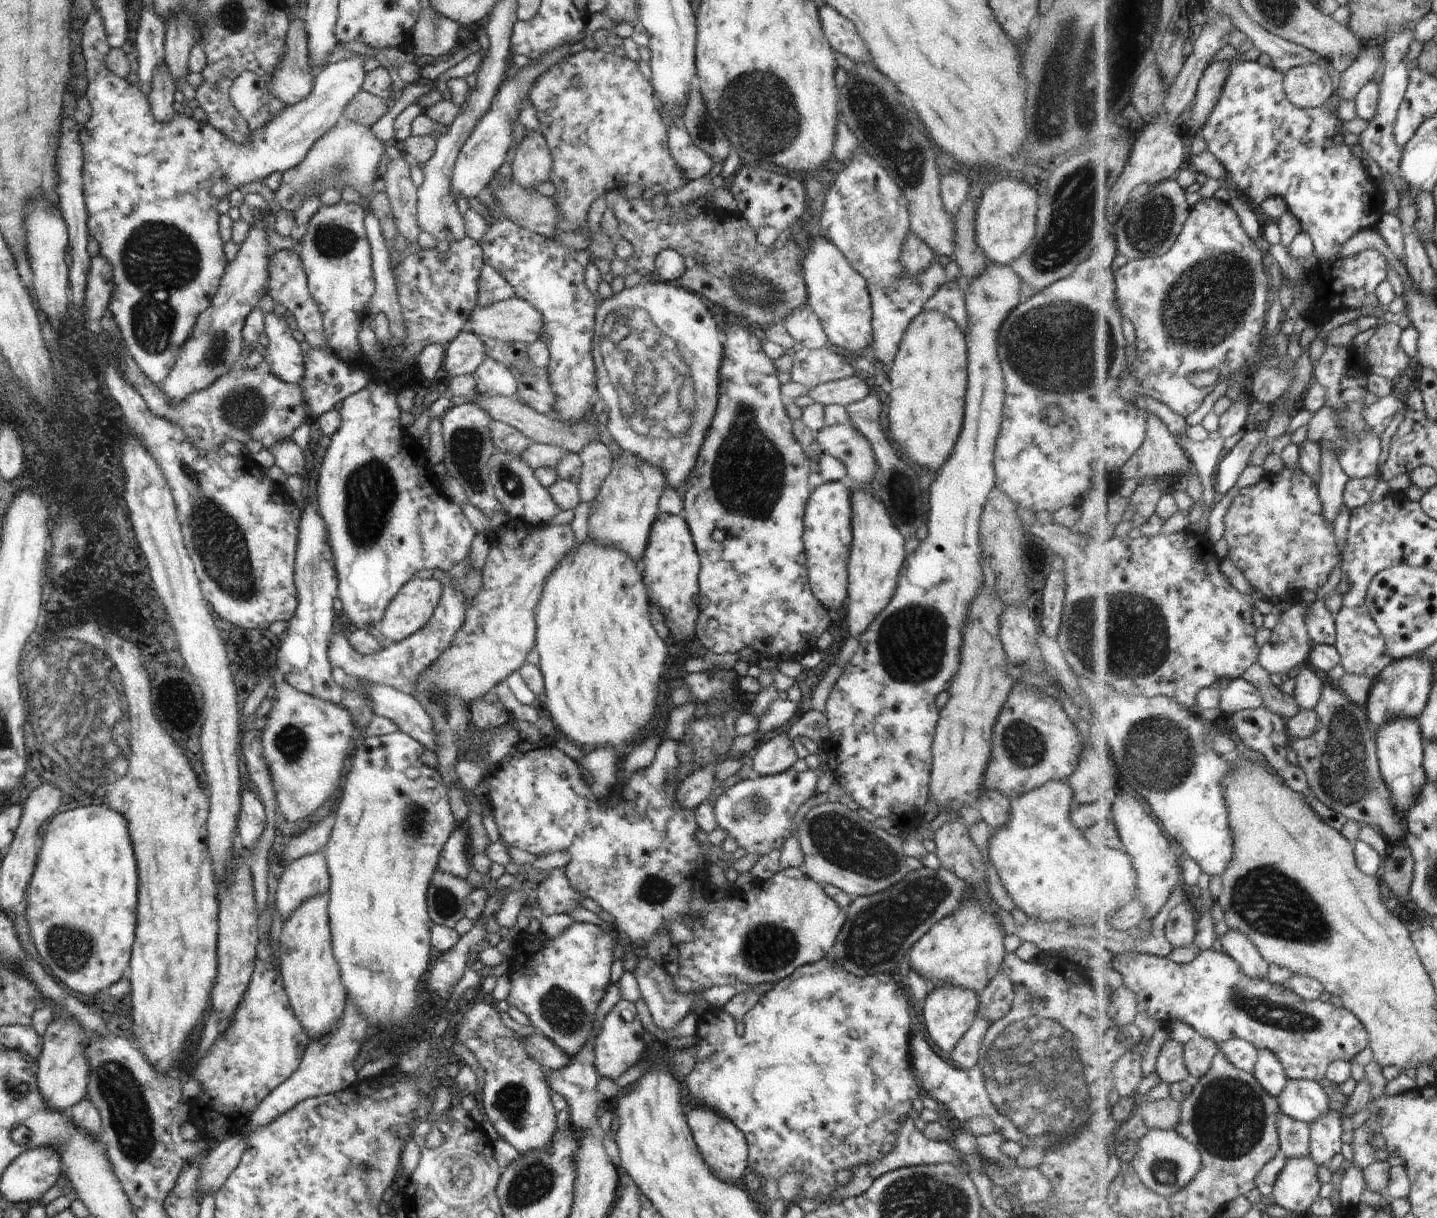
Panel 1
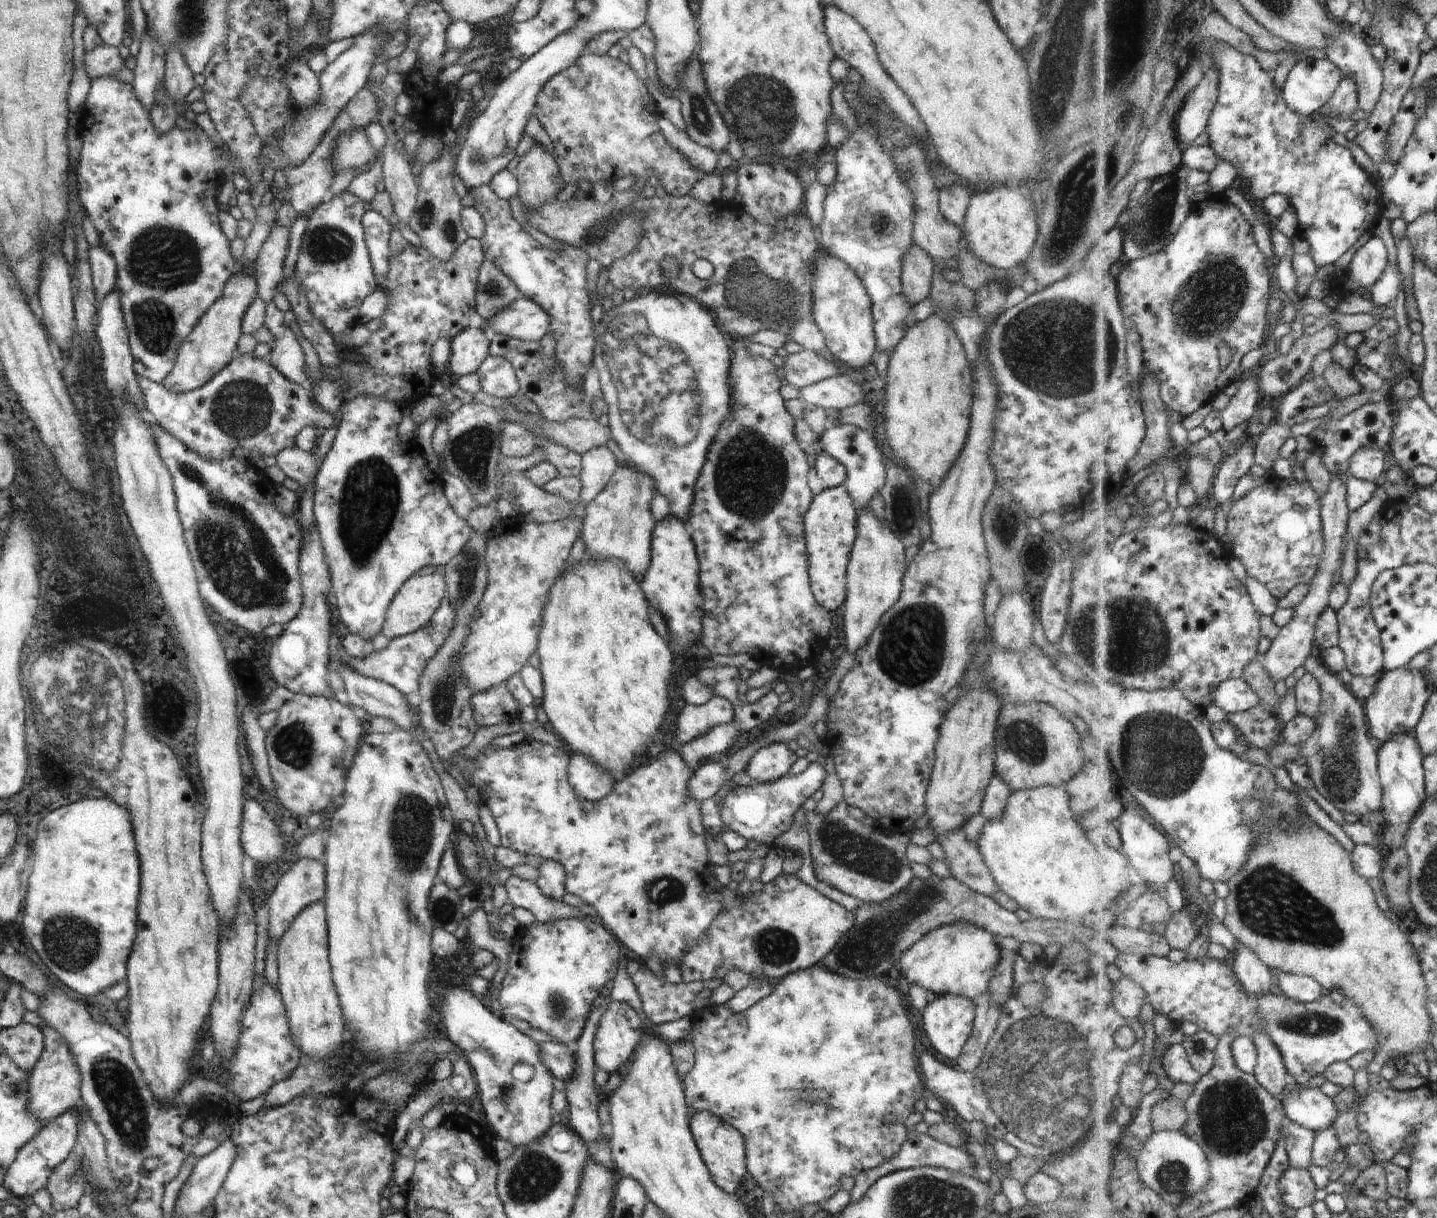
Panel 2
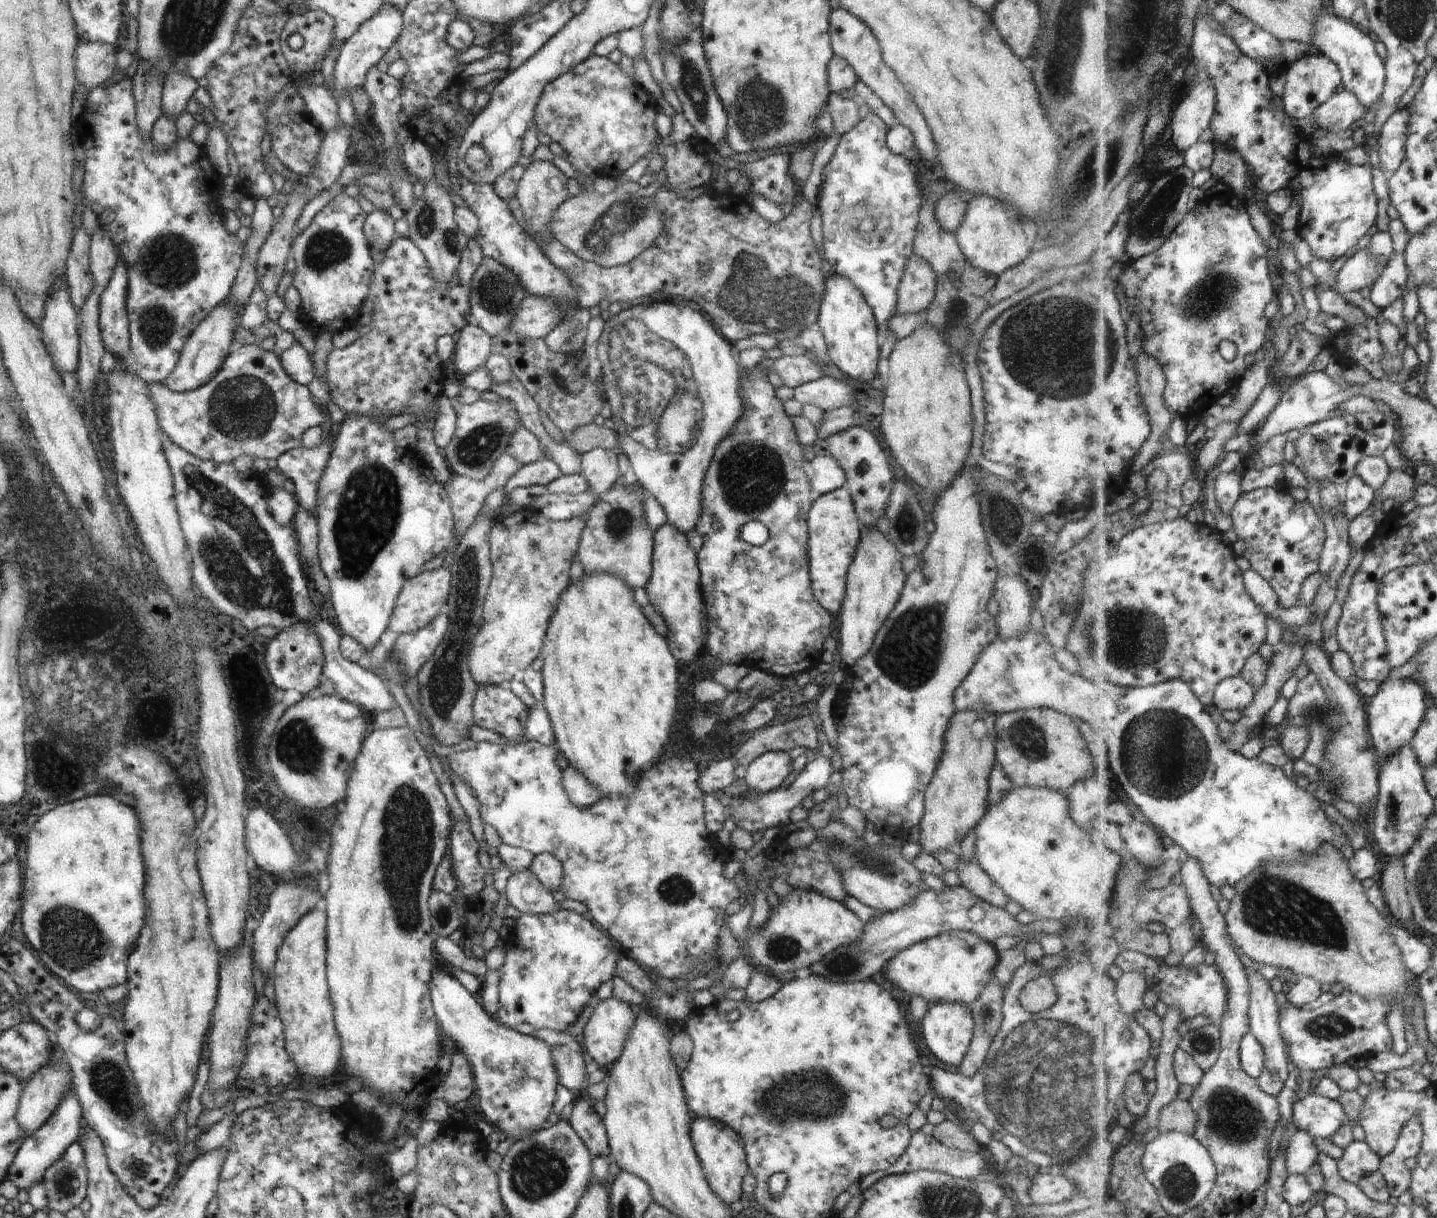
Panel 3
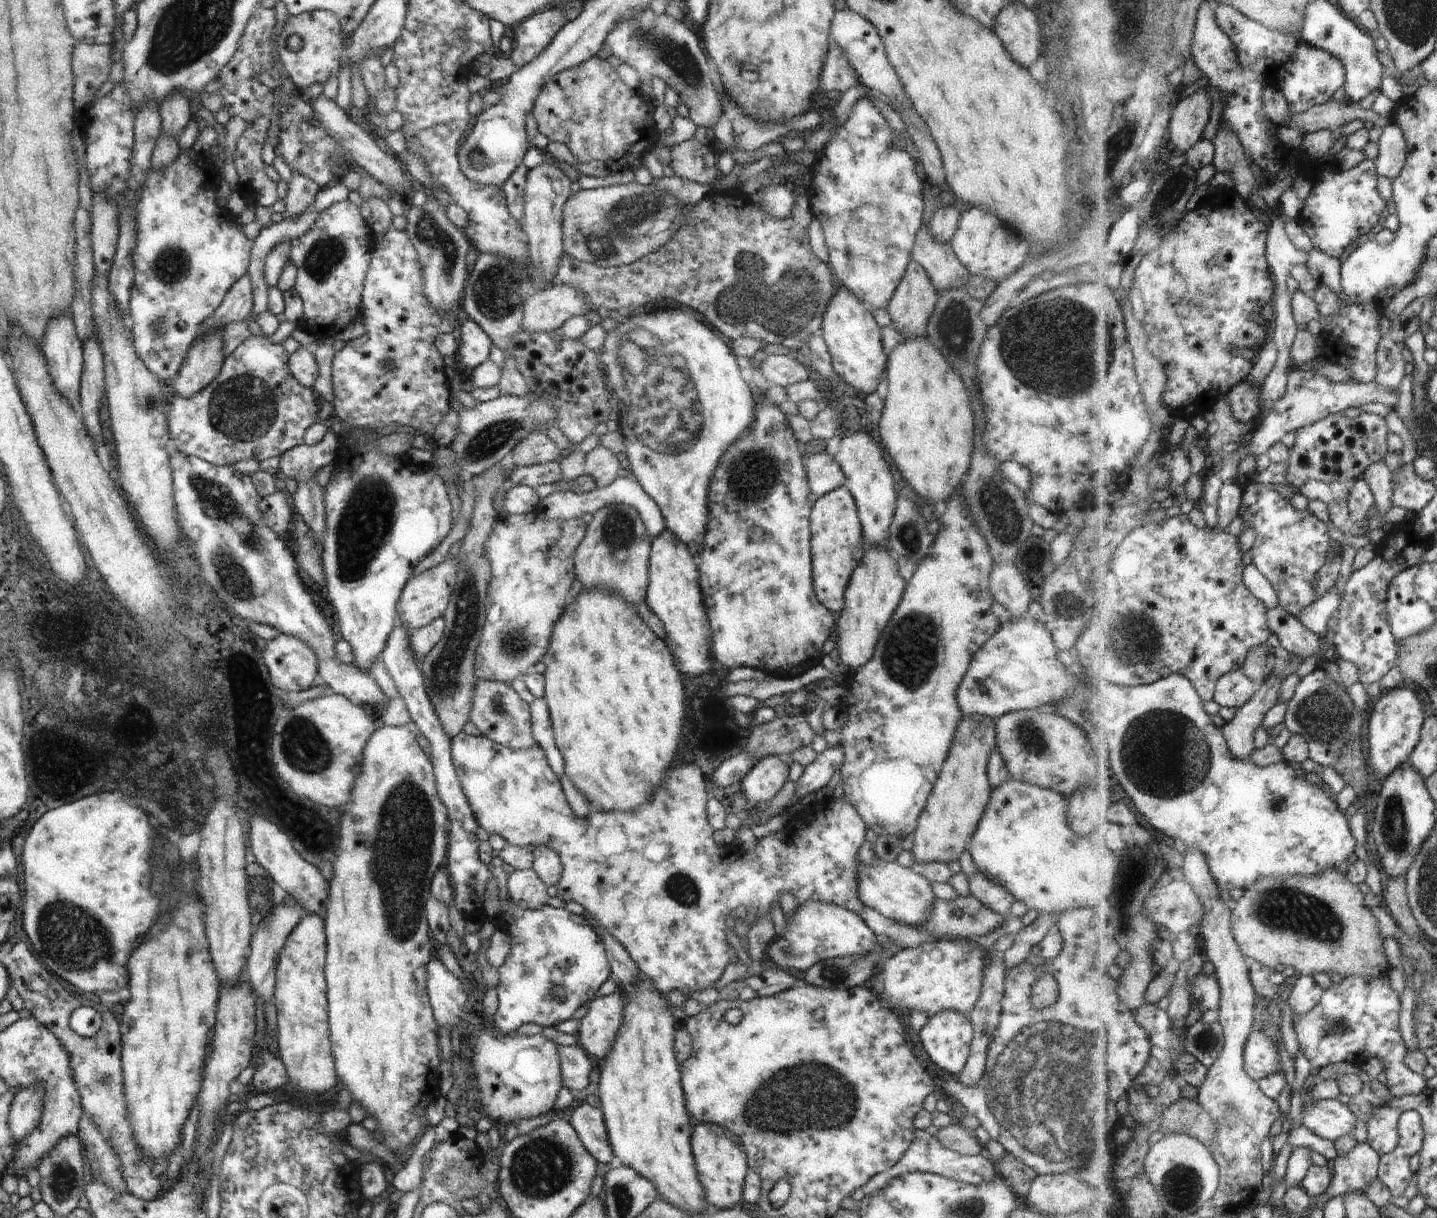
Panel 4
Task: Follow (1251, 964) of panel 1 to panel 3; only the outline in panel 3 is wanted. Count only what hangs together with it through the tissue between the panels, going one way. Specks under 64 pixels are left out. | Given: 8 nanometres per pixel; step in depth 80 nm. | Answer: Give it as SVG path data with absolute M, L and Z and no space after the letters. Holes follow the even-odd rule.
M1261 966L1258 969L1247 967L1247 970L1251 984L1251 1009L1249 1010L1250 1032L1254 1033L1264 1045L1267 1056L1263 1073L1259 1078L1259 1083L1267 1093L1278 1096L1284 1090L1286 1080L1290 1076L1290 1070L1288 1070L1288 1057L1290 1055L1286 1048L1287 1042L1281 1033L1280 1026L1281 1012L1279 1004L1276 1001L1276 992L1272 990L1272 984L1270 984L1271 978L1266 976L1266 968Z

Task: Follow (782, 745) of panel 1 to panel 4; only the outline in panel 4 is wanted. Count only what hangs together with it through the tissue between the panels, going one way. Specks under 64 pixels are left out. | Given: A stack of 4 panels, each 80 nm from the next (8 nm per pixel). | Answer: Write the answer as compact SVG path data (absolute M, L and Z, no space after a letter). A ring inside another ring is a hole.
M778 755L765 756L741 780L741 788L746 795L750 807L759 807L772 800L788 781L789 766Z

